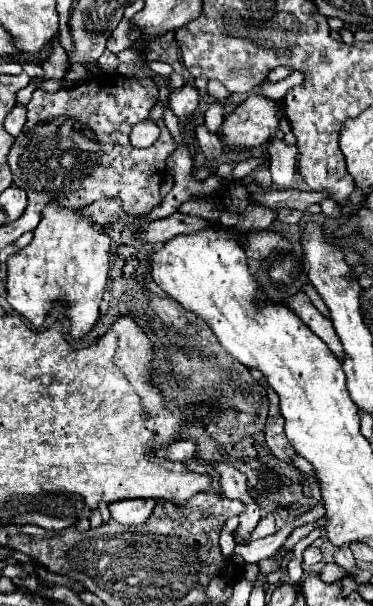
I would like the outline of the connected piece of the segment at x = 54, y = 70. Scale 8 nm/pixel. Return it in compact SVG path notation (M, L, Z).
M58 36L52 40L50 55L48 55L46 61L42 63L42 67L46 67L46 79L64 79L66 73L70 71L68 55L66 55L66 51L60 47Z

